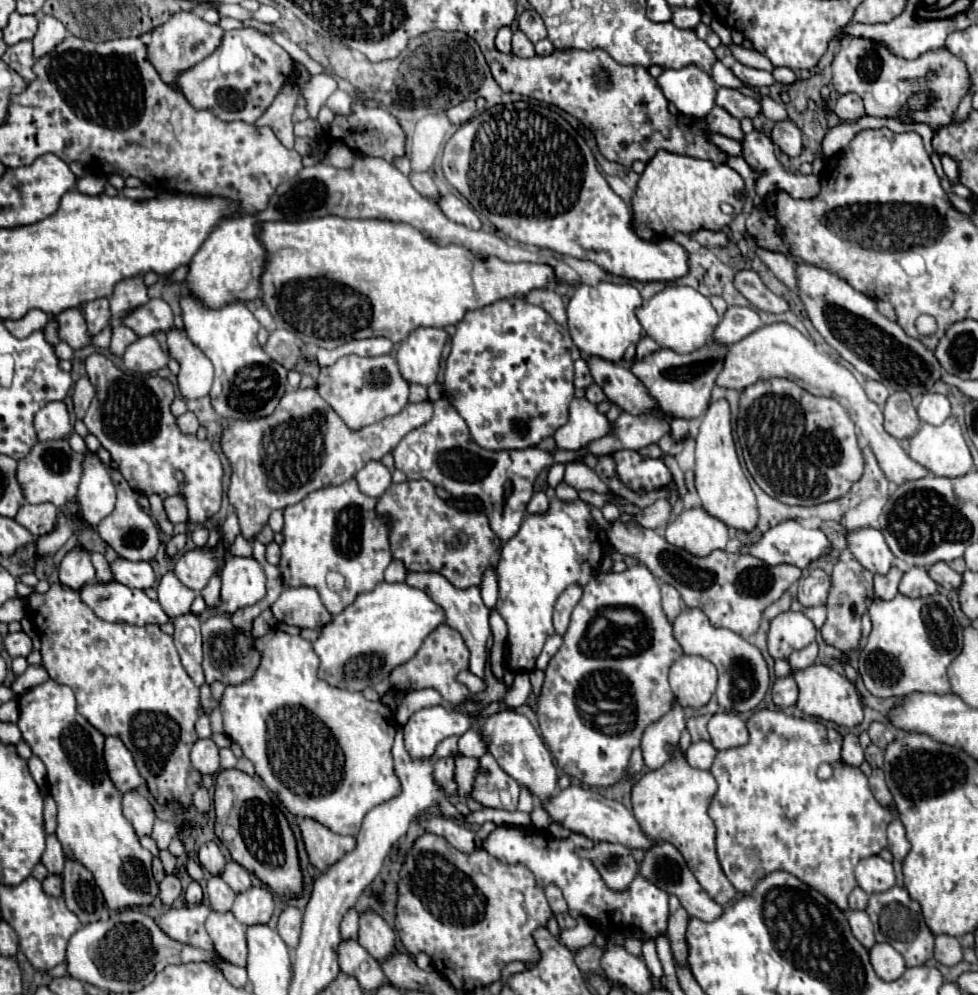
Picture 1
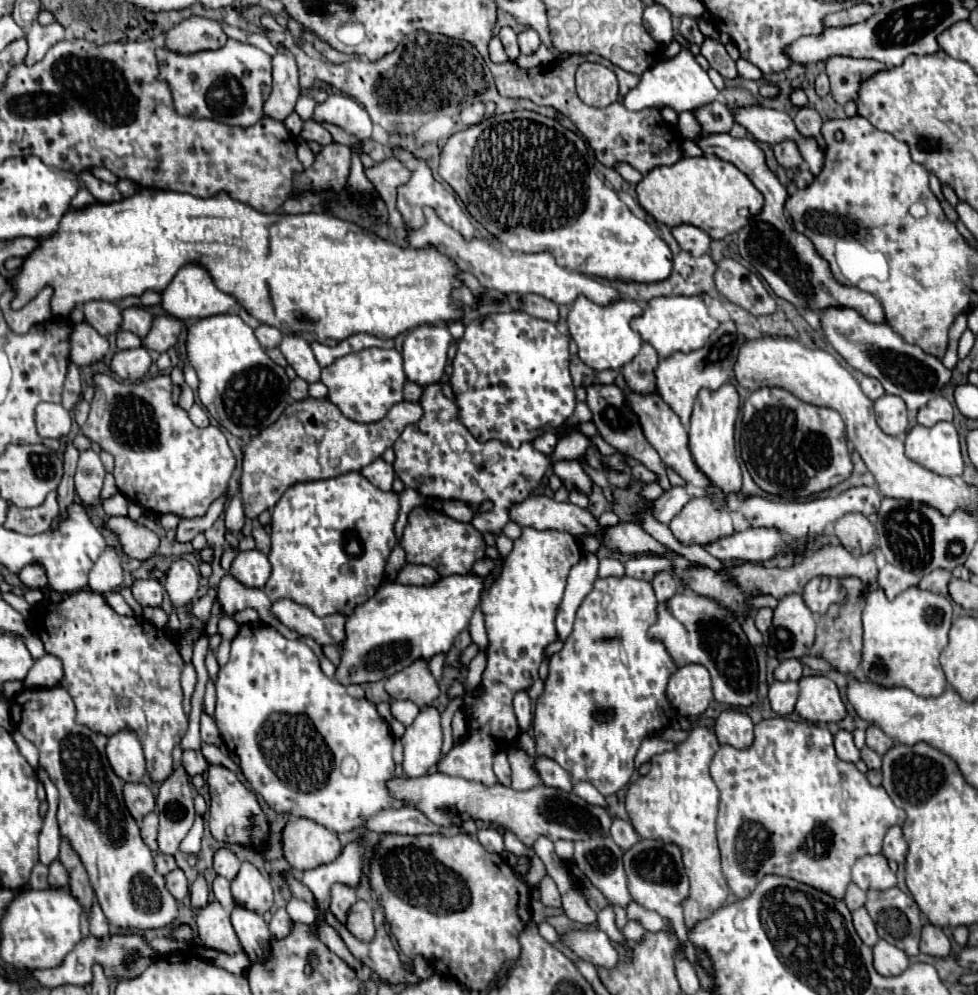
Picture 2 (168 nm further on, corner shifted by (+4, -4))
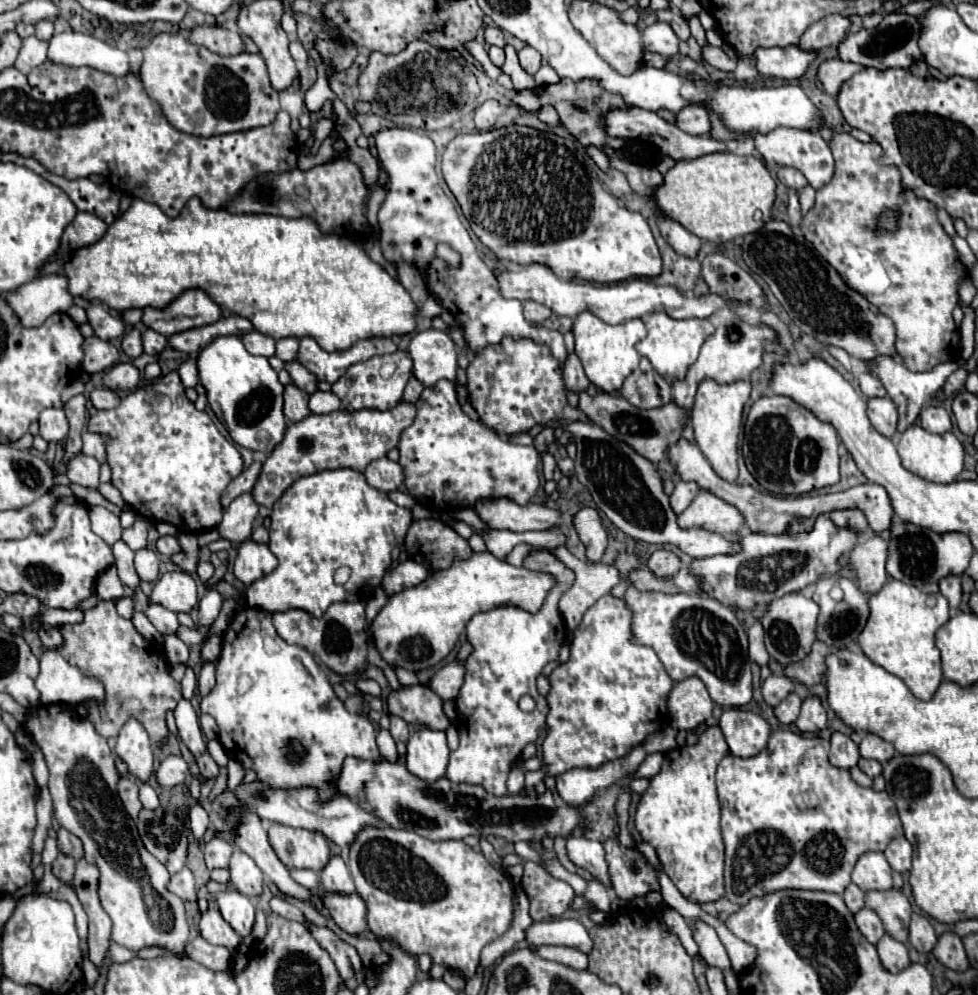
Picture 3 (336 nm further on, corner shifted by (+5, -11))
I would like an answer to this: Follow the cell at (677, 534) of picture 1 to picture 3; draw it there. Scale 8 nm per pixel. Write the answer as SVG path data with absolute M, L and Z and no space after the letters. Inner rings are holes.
M699 492L677 522L681 528L703 528L723 536L735 536L743 528L741 512L709 492Z

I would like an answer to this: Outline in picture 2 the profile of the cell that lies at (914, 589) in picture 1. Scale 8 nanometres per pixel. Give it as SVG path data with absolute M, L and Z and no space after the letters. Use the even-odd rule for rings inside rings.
M936 569L928 575L922 577L920 581L920 589L928 589L932 593L940 593L940 595L948 595L948 583L952 581L952 573L944 571L944 569Z

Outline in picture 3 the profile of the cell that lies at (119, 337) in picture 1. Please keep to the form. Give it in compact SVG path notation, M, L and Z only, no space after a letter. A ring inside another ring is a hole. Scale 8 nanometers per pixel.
M133 326L127 330L127 334L121 340L121 348L129 358L137 358L143 352L141 344L141 326Z

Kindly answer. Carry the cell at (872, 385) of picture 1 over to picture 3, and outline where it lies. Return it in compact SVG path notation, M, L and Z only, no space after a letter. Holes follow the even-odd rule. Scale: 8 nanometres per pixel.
M867 372L859 376L859 384L861 384L861 392L865 394L865 398L883 398L883 396L887 396L883 384Z

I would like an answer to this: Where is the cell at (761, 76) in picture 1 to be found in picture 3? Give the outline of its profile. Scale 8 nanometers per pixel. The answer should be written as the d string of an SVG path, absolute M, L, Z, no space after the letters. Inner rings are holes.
M691 18L691 20L689 20L689 26L691 26L691 36L697 40L697 44L699 44L699 46L707 46L709 42L707 42L707 38L705 38L705 30L703 30L699 18Z

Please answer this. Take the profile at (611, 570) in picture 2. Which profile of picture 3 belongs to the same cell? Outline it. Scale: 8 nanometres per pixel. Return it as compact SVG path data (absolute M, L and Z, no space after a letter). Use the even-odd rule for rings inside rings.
M629 586L625 602L633 610L633 634L635 642L651 646L669 676L675 682L687 676L699 676L711 700L719 706L741 708L751 702L751 658L747 650L747 632L739 624L733 608L721 604L715 598L699 598L695 594L663 594L663 592L639 592Z

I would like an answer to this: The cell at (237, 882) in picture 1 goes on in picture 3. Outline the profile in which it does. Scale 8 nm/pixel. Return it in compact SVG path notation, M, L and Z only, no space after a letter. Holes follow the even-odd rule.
M213 838L205 846L205 864L209 870L217 868L229 868L229 860L233 854L233 846L223 838Z

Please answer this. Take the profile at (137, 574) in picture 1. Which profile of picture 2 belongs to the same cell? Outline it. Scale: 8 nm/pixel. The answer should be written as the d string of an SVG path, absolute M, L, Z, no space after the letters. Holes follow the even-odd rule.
M138 579L132 585L132 593L142 607L160 607L164 599L164 589L156 579Z

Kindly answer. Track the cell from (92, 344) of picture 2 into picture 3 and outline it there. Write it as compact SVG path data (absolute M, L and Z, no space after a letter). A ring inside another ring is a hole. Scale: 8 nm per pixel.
M91 336L91 338L85 338L83 342L83 362L81 362L81 370L87 372L87 374L95 374L95 372L101 372L105 368L109 368L113 362L119 360L119 350L97 338L97 336Z

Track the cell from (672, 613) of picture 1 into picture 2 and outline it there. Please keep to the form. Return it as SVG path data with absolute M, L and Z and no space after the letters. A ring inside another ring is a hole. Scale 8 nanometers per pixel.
M660 571L652 579L652 587L654 587L654 593L656 593L658 601L668 601L678 591L678 581L676 581L674 573Z

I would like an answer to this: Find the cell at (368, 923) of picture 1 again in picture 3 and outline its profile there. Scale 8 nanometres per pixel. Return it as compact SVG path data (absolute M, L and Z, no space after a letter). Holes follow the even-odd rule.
M323 896L325 904L329 904L333 922L351 936L357 936L367 930L367 906L365 902L353 896Z

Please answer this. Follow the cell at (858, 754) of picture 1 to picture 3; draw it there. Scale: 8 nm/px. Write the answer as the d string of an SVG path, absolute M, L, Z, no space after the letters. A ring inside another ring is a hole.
M833 732L833 736L831 736L831 752L829 752L831 764L837 766L837 768L847 768L849 770L849 768L857 766L859 758L861 756L859 756L857 744L849 736L845 736L841 732Z

